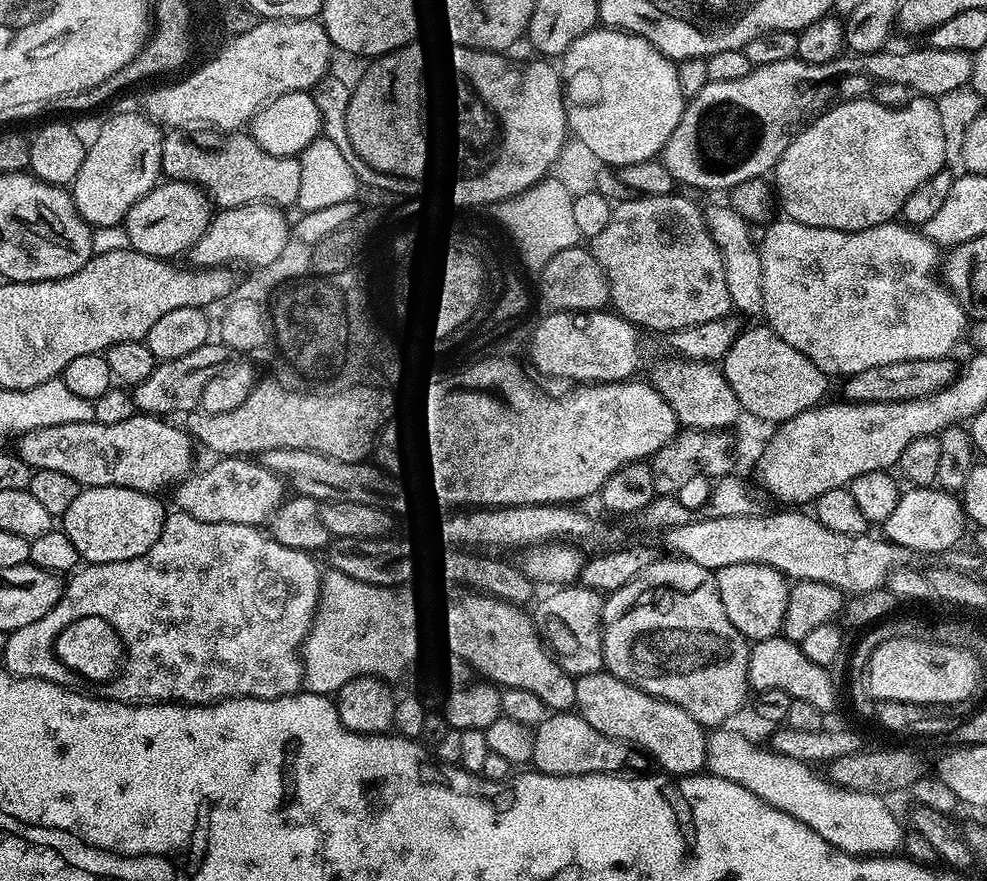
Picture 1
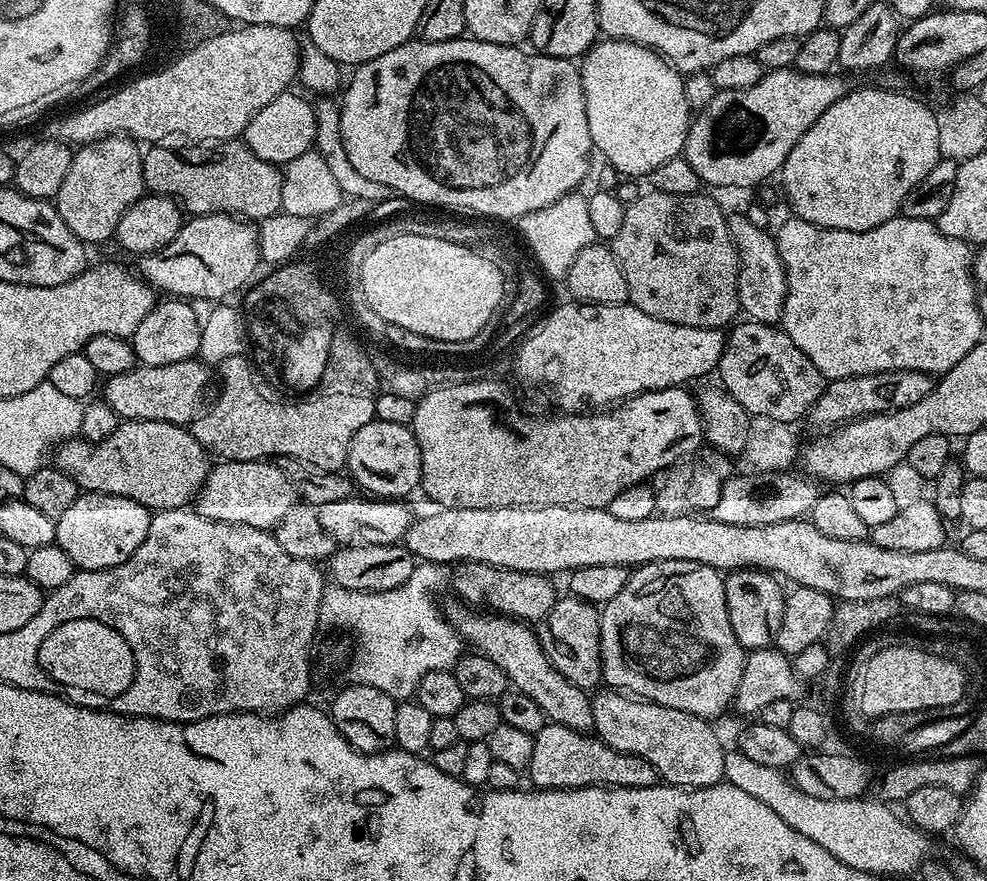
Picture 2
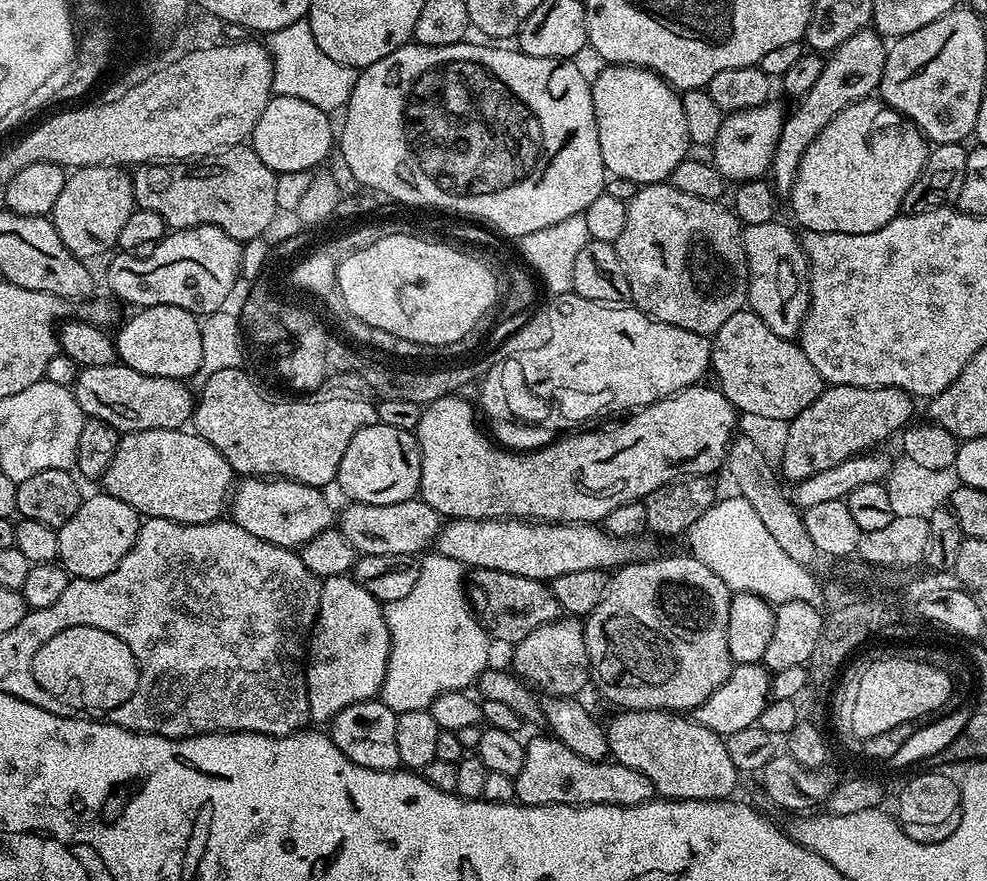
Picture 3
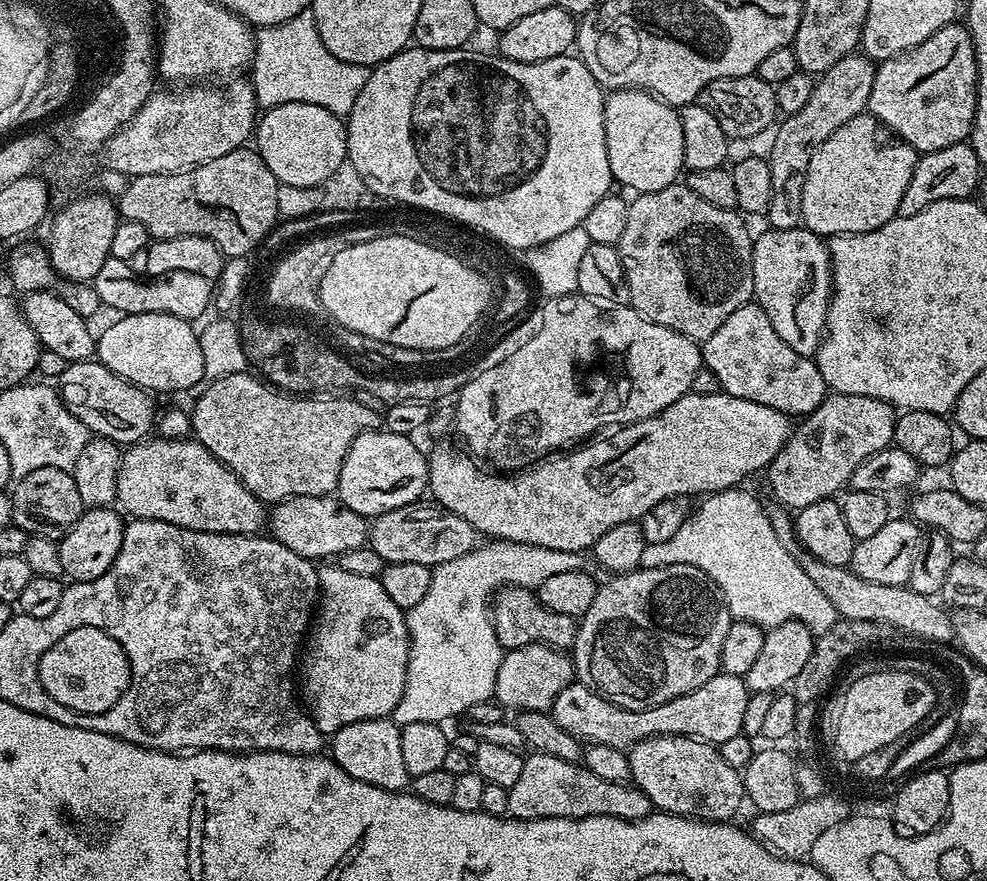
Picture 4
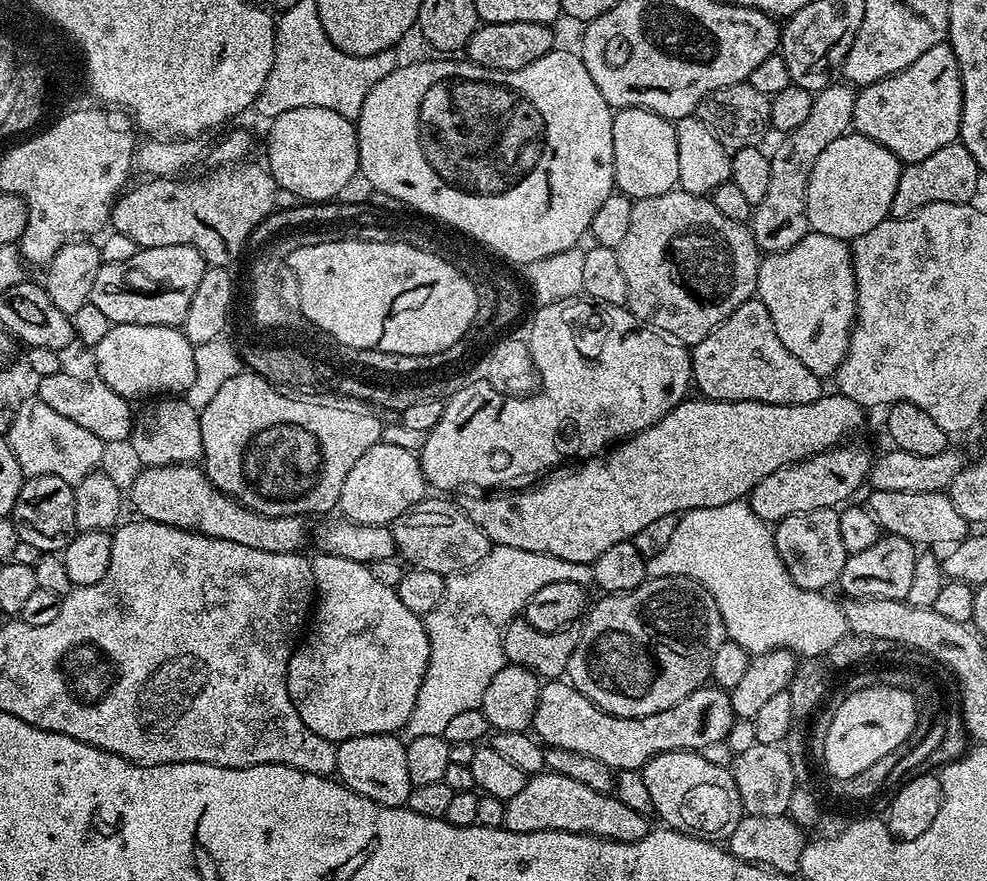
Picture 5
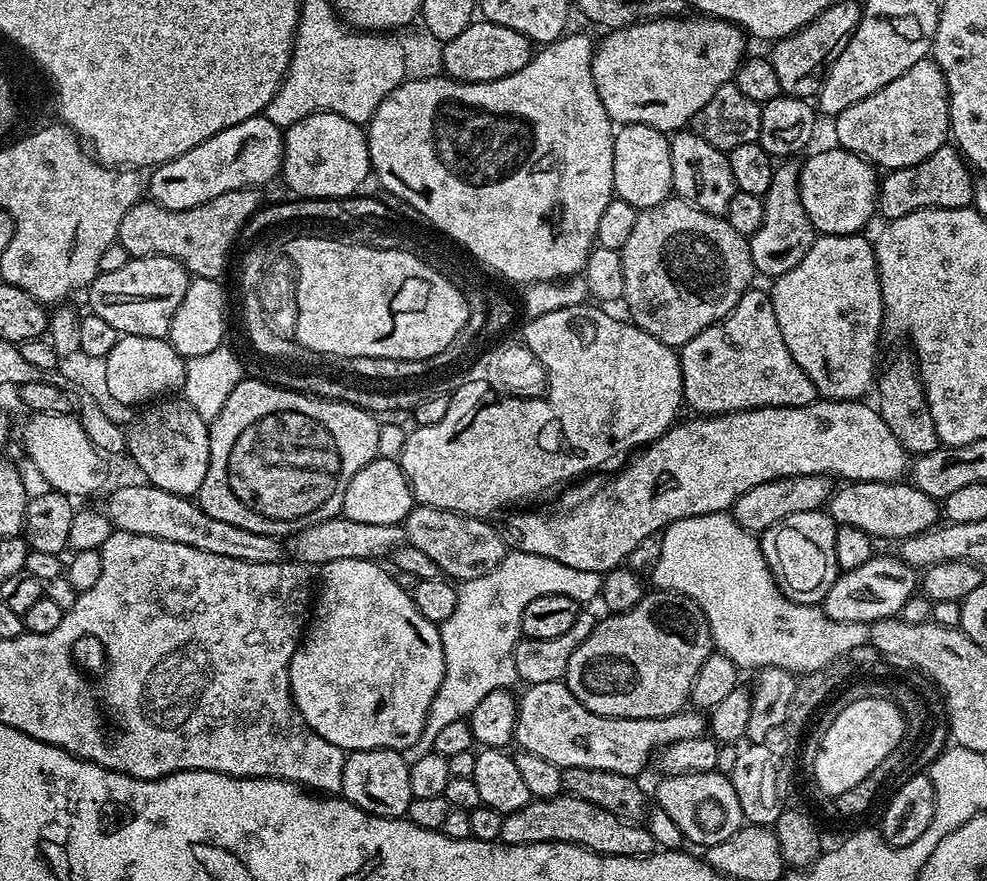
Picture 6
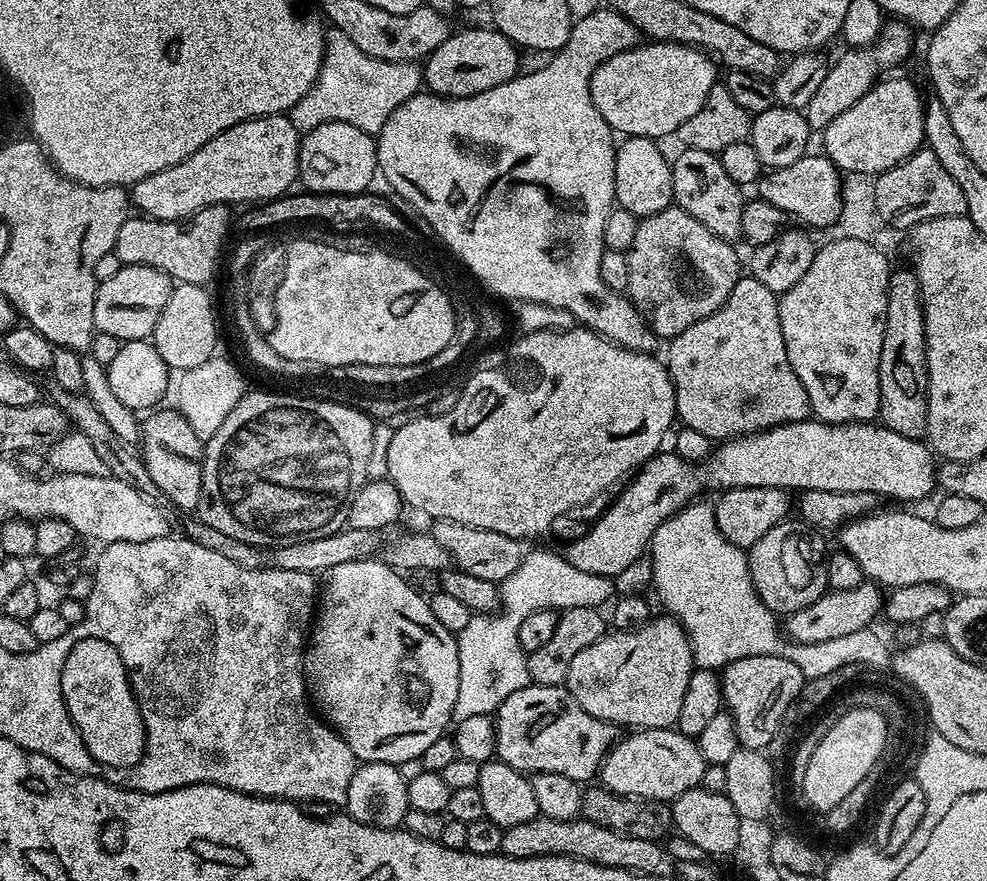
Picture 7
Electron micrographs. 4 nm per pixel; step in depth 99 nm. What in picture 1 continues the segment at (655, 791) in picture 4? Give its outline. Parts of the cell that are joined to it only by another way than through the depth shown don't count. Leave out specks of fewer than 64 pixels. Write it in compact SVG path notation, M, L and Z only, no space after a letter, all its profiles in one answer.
M607 670L577 676L575 682L575 707L580 715L586 718L586 722L590 722L590 726L594 726L594 730L602 730L602 734L606 734L615 740L623 740L629 746L637 744L638 747L645 748L664 767L661 769L665 773L676 778L699 773L707 765L708 737L705 729L694 717L686 714L686 710L679 708L677 704L658 700L651 696L649 692L644 692L633 684L627 684L622 678L618 678L613 672Z

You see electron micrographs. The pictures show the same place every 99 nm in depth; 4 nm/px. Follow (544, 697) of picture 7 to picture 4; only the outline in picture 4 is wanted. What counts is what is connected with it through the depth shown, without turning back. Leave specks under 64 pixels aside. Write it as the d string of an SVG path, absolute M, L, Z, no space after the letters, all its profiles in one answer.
M721 670L714 678L710 678L710 682L702 682L702 686L698 686L698 690L690 690L690 694L670 698L670 702L662 702L653 708L630 710L602 698L585 684L573 682L566 686L566 690L562 690L562 694L558 694L558 698L552 700L550 715L554 718L554 722L558 722L558 726L562 726L562 730L566 730L581 742L591 742L623 750L633 748L638 741L650 736L689 736L695 740L718 746L730 738L741 735L742 718L746 714L746 702L749 695L748 685L741 677L726 674Z

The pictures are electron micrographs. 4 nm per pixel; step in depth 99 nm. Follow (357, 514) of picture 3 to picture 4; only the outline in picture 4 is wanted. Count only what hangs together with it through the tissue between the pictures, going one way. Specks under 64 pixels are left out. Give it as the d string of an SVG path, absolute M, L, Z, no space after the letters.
M417 502L407 504L398 510L384 512L371 521L368 530L368 544L385 564L394 562L418 562L427 568L435 568L450 558L462 558L462 554L473 551L478 544L478 533L458 514L447 512L435 503Z

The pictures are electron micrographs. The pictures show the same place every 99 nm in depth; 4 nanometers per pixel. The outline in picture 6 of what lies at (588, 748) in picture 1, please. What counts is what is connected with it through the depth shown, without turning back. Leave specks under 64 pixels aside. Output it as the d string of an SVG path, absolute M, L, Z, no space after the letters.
M559 794L548 799L531 799L522 810L504 817L499 836L501 844L533 844L534 842L566 842L577 844L604 856L651 856L654 843L643 823L623 820L610 810L602 810L577 796Z

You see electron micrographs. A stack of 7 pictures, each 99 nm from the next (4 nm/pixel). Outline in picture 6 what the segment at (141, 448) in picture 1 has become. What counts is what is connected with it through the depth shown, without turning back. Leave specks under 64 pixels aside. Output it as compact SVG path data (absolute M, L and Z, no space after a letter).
M343 514L332 520L309 523L300 530L293 531L292 535L287 537L286 548L293 561L305 566L323 566L342 558L379 561L380 556L387 557L393 548L401 547L406 540L403 527L399 524L370 526L366 522L347 520Z

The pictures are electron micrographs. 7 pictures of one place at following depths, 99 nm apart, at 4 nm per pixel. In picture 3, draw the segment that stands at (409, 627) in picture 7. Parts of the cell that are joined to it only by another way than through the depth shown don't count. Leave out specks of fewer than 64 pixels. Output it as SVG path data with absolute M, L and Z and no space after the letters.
M351 575L330 576L320 586L320 612L316 615L306 649L306 675L308 677L308 714L313 721L331 721L346 706L363 700L375 700L386 678L386 666L390 658L392 639L386 626L384 604L370 594Z

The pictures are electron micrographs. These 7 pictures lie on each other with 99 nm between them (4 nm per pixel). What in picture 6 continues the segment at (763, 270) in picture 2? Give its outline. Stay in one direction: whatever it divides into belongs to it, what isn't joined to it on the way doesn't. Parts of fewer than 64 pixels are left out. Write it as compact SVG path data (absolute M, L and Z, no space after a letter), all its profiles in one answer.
M864 234L855 236L817 235L810 250L806 250L806 258L802 258L802 262L798 262L798 266L794 266L794 270L786 270L786 274L775 277L771 281L770 295L774 302L774 314L778 317L778 330L782 330L782 339L786 342L786 350L790 350L794 362L798 362L798 366L802 366L802 370L806 370L806 378L810 378L810 382L814 382L817 393L825 400L858 400L867 397L868 387L871 384L873 387L874 377L878 372L878 367L876 368L876 339L880 336L886 309L880 290L880 271L876 268L876 249L873 241L867 240L866 237L867 235Z

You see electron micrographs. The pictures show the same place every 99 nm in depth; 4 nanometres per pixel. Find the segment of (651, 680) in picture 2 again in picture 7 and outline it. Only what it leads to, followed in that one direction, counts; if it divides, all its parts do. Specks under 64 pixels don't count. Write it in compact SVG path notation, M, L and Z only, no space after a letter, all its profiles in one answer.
M675 619L655 620L635 630L616 630L613 636L605 634L570 662L566 687L582 710L616 726L633 724L631 727L636 730L672 728L679 721L688 679L694 671L694 653L685 629Z

